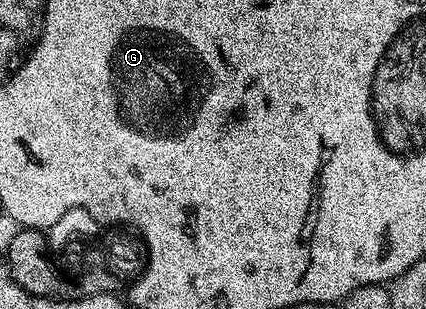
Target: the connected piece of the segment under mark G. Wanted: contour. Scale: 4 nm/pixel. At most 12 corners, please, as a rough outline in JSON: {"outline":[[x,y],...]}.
{"outline":[[132,25],[108,53],[116,117],[184,141],[212,93],[188,37]]}

